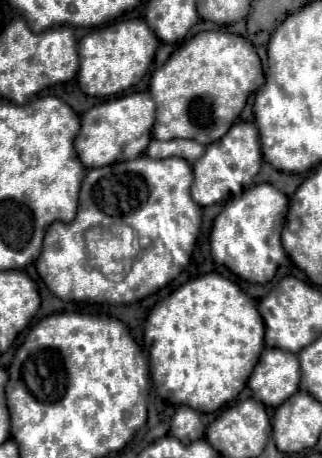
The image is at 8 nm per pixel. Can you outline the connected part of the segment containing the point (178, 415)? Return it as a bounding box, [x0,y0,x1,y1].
[169,407,205,441]

